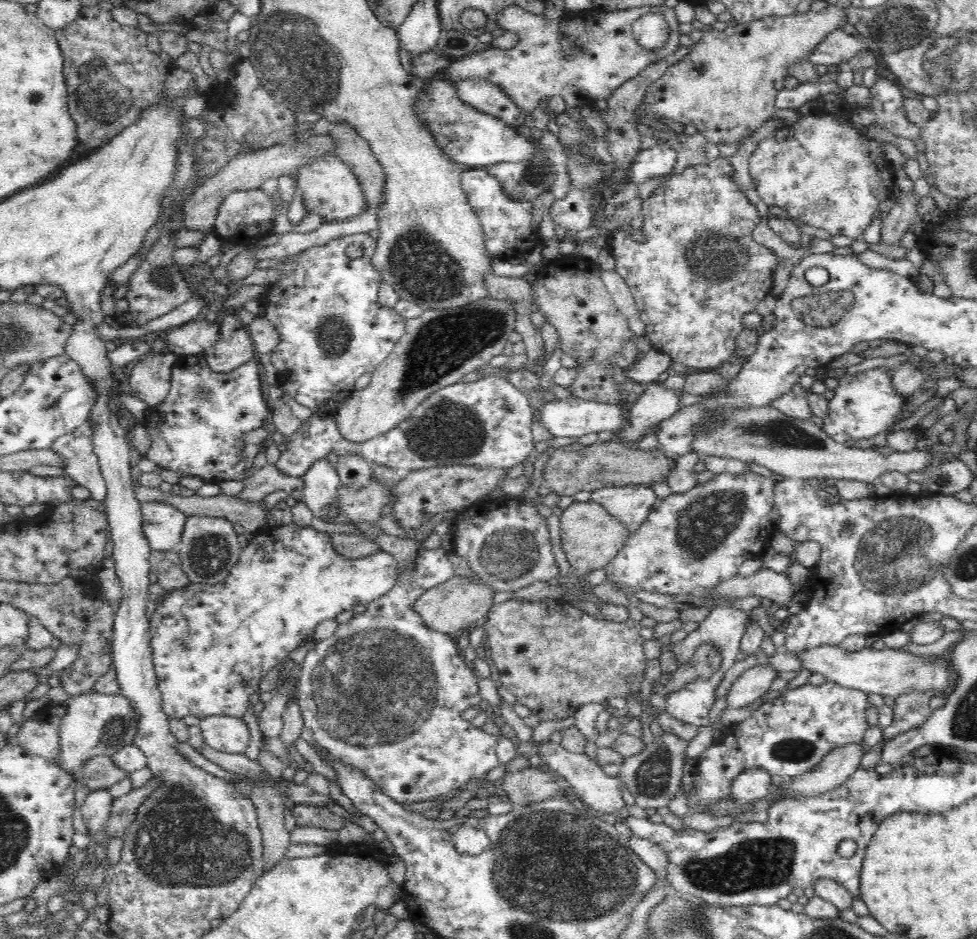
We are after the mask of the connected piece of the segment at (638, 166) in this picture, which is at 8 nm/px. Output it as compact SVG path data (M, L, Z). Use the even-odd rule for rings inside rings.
M660 144L650 150L640 150L631 165L629 181L639 185L672 173L678 163L677 156L674 150Z

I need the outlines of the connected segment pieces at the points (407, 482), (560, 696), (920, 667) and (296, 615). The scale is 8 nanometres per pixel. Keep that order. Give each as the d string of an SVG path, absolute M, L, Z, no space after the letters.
M468 464L435 466L403 474L403 479L394 487L396 502L392 506L394 521L409 535L422 531L422 524L438 512L459 511L462 507L473 507L489 495L506 479L505 468L484 467Z
M511 598L494 604L487 613L485 644L492 651L492 660L500 673L500 681L514 697L517 703L527 706L530 714L536 714L541 721L562 720L573 716L582 706L591 703L602 703L612 697L627 698L629 693L636 693L641 708L649 714L650 722L656 721L665 732L675 734L682 740L690 741L698 734L698 727L678 720L666 710L655 712L649 705L642 705L640 687L643 682L648 658L644 654L644 638L640 635L641 624L638 621L605 621L586 614L565 599L543 598L527 601Z
M840 646L810 648L808 652L798 654L802 669L814 674L822 674L826 681L834 682L844 688L852 688L868 694L882 697L904 696L908 692L941 692L948 685L948 669L951 665L943 656L918 657L901 649L875 650L865 647L857 652L843 650Z
M296 523L287 525L267 526L258 530L258 532L250 536L248 545L240 552L238 564L230 570L230 574L222 582L218 584L202 584L191 582L182 588L164 592L156 602L157 607L153 616L149 619L151 634L151 646L153 649L153 662L155 665L155 674L158 682L158 689L162 696L162 708L164 714L172 719L181 719L188 714L193 714L200 719L209 716L235 716L241 718L244 712L250 707L249 698L255 693L259 693L259 683L262 677L266 676L276 665L287 660L291 652L297 650L301 645L306 643L309 636L314 635L314 630L320 622L336 618L343 611L350 611L354 604L370 604L372 600L384 596L386 592L390 592L392 587L398 582L399 569L395 556L389 552L380 551L357 559L349 559L340 555L327 532L318 531L311 526L302 527Z

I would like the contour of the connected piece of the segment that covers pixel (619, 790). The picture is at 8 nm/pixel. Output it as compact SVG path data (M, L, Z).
M554 741L538 742L537 755L546 763L552 771L564 776L566 782L570 784L571 794L579 797L589 806L589 810L597 811L598 814L617 816L620 810L626 806L626 788L624 781L620 777L610 777L602 771L596 761L586 754L573 754L564 749L561 743Z

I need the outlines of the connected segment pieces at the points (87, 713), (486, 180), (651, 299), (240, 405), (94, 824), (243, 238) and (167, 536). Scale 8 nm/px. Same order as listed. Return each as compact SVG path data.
M85 693L73 696L72 704L60 722L61 760L58 766L73 776L88 760L96 756L112 757L126 745L132 745L138 732L138 720L133 703L122 694Z
M483 168L466 169L461 178L462 189L470 207L482 224L485 247L490 257L510 259L522 257L536 246L542 247L539 228L533 228L533 206L531 202L518 202L504 193L503 185Z
M719 157L708 164L690 167L681 174L670 176L656 188L652 196L648 196L648 199L642 202L642 228L639 230L643 232L645 239L642 242L634 241L626 231L620 230L611 233L606 240L606 249L615 259L615 272L624 278L636 299L636 307L645 324L645 335L650 339L651 345L654 349L669 354L671 362L683 364L690 371L716 371L722 364L736 359L734 342L736 336L745 328L742 319L745 314L754 312L758 302L771 293L778 266L778 255L752 239L752 232L765 221L760 218L756 206L749 202L747 195L734 183L734 174L729 158Z
M202 354L178 356L172 367L168 396L160 404L149 409L142 422L151 438L146 458L156 462L160 468L179 472L181 476L198 476L206 483L219 485L224 480L244 481L248 460L244 459L246 444L240 436L260 429L271 416L270 407L262 394L260 373L263 373L263 369L257 359L245 362L232 372L214 372Z
M108 788L92 790L84 800L80 811L88 825L89 836L96 836L104 829L111 813L113 800Z
M262 188L232 192L220 206L213 232L220 237L222 244L230 242L255 246L268 241L268 234L274 232L274 222L283 209L280 194L278 197L277 201L272 201L264 194Z
M164 501L141 502L142 529L150 543L150 548L157 551L173 549L180 542L187 514Z

